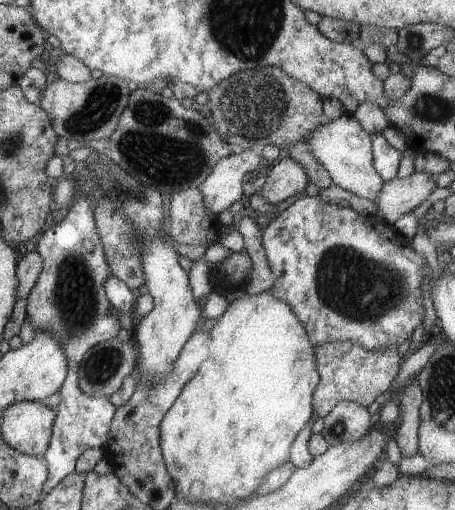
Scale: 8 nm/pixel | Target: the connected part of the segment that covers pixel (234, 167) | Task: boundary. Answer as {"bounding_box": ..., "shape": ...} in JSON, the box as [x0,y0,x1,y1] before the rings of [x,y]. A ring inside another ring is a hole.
{"bounding_box":[200,149,261,218],"shape":[[[236,149],[228,157],[219,160],[200,186],[209,215],[218,218],[221,212],[241,200],[243,180],[248,178],[248,172],[258,170],[259,162],[261,156],[250,149]]]}

